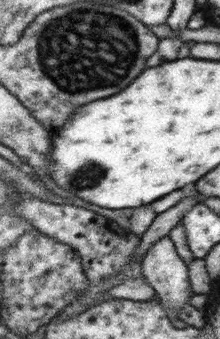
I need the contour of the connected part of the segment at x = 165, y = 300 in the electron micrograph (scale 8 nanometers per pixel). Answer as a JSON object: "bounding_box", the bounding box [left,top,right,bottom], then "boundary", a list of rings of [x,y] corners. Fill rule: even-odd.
{"bounding_box":[142,235,194,321],"boundary":[[[171,235],[153,243],[142,259],[142,267],[142,277],[155,289],[169,319],[177,321],[181,307],[194,293],[187,264],[177,253]]]}

